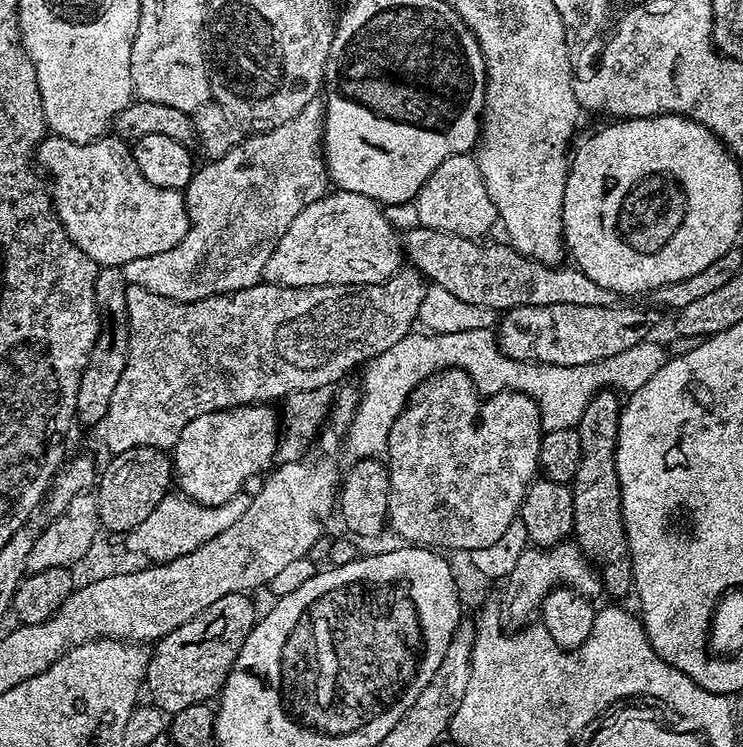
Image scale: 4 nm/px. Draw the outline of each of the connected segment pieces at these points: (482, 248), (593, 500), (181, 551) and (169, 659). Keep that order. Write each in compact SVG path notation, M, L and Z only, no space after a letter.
M415 226L404 236L404 252L408 255L408 260L425 276L425 281L442 286L442 290L450 290L450 294L454 294L454 298L462 298L462 302L470 302L470 306L482 306L483 308L490 308L493 310L507 310L509 308L521 308L522 306L554 306L555 304L569 304L570 306L596 306L602 308L611 308L617 303L617 293L606 290L602 286L595 284L590 278L586 278L586 274L580 271L575 266L569 268L560 268L556 264L547 264L541 260L533 259L531 256L524 256L521 252L516 251L515 248L509 246L507 243L501 244L484 244L488 242L481 242L476 238L469 238L467 236L455 236L449 232L439 232L433 228L426 228L423 226Z
M612 390L596 392L586 406L578 425L581 438L581 464L578 466L575 479L570 484L572 532L576 544L593 557L594 555L616 556L619 552L623 553L628 546L616 469L616 439L622 409L622 400L618 397L620 396Z
M174 492L163 499L161 497L155 503L155 508L148 516L147 521L138 530L138 536L134 534L130 538L130 546L136 548L136 538L138 538L138 548L145 554L154 550L158 556L157 559L168 561L171 558L192 553L206 542L215 540L218 534L224 533L231 524L238 522L238 518L242 518L243 513L244 510L239 499L230 500L219 506L201 505Z
M242 592L226 594L218 598L218 602L206 606L204 612L155 641L146 660L146 688L148 684L151 703L165 714L175 714L186 710L186 706L207 704L219 697L258 619L252 598Z

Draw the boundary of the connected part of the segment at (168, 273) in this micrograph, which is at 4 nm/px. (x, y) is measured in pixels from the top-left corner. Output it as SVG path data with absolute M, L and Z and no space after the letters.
M317 98L306 102L306 106L294 118L290 118L290 122L282 122L282 126L257 131L255 133L257 136L249 135L234 150L230 150L230 154L205 163L205 168L197 167L193 171L192 181L189 182L183 193L186 209L186 231L183 238L168 250L162 250L158 254L150 254L150 258L134 258L123 264L122 271L126 282L134 286L142 286L146 290L150 290L150 294L158 294L162 298L170 298L171 300L201 300L206 296L217 296L248 288L248 252L252 252L252 244L256 244L256 240L263 240L265 244L275 241L282 231L280 220L284 220L284 216L292 216L292 212L296 212L296 204L304 204L304 200L314 202L312 196L322 199L329 191L328 162L324 158L325 113L326 104L323 99Z

